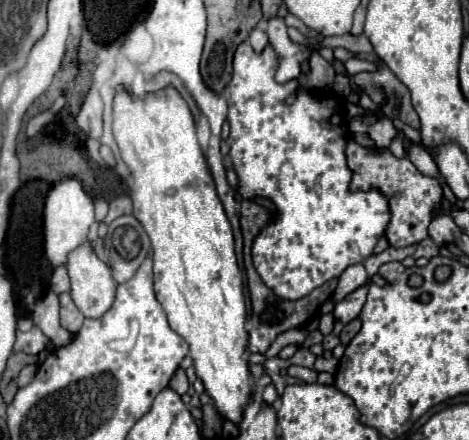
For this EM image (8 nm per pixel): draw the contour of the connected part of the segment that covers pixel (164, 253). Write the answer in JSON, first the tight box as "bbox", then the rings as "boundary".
{"bbox":[112,86,252,424],"boundary":[[[172,86],[156,94],[146,94],[146,98],[142,100],[126,94],[124,90],[118,90],[114,98],[112,130],[120,148],[120,156],[134,176],[134,216],[142,222],[146,234],[152,240],[156,298],[162,304],[172,330],[188,342],[196,376],[204,382],[206,394],[214,400],[216,410],[222,414],[222,418],[240,424],[244,418],[244,408],[250,402],[252,394],[250,368],[248,360],[244,360],[248,346],[248,332],[244,328],[244,286],[240,268],[236,264],[232,228],[224,214],[222,202],[218,200],[206,158],[200,150],[190,108]]]}

